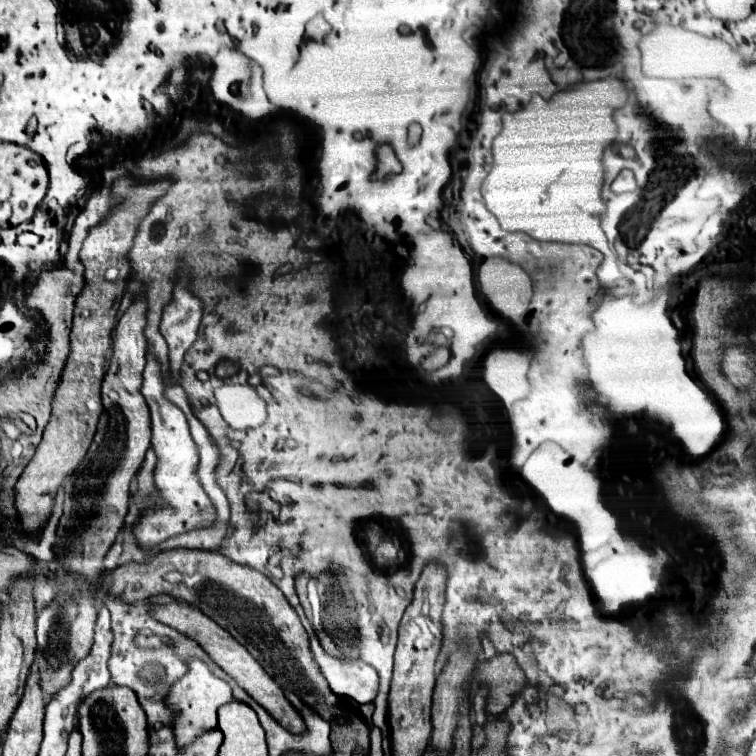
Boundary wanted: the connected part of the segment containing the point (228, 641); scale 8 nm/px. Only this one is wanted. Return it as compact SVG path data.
M176 600L166 602L166 604L162 604L162 602L152 602L150 614L152 614L152 618L156 618L158 622L162 622L162 624L166 624L166 626L172 626L172 628L178 630L180 634L184 634L184 636L196 640L196 642L202 646L202 650L204 650L228 676L232 676L232 678L236 680L236 684L242 686L272 718L276 718L276 722L278 722L282 728L286 728L286 730L292 732L292 734L304 734L304 732L306 732L306 722L304 722L304 718L302 718L300 712L288 702L288 698L286 698L284 692L278 688L278 684L264 672L264 668L252 658L252 654L250 654L238 640L234 640L224 628L220 628L214 620L210 620L210 618L208 618L206 614L202 614L198 608L192 608L192 606L188 606L188 604L180 604L180 602L176 602Z

